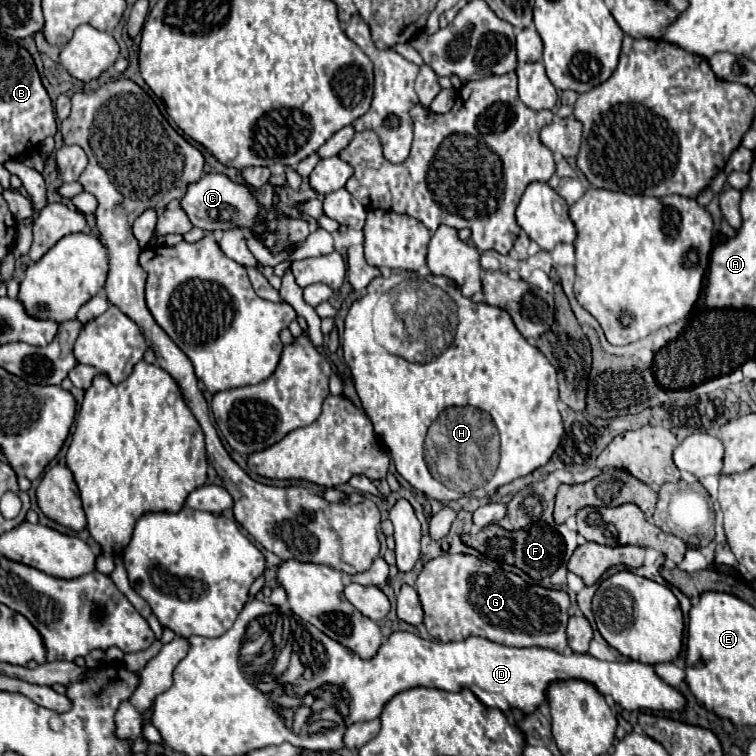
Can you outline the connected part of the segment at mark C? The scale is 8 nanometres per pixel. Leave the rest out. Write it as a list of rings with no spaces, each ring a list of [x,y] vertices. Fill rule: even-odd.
[[[207,173],[197,183],[189,185],[189,189],[181,199],[181,209],[187,213],[193,227],[199,227],[205,231],[225,231],[231,227],[251,229],[259,205],[255,197],[249,193],[249,187],[233,183],[227,175]]]

